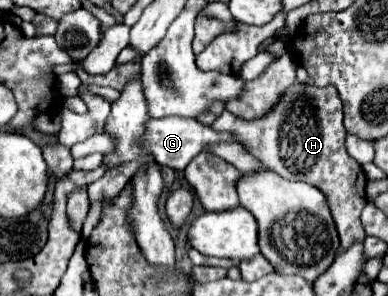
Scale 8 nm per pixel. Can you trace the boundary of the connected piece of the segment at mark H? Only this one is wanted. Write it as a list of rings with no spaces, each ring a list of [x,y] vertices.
[[[294,85],[278,103],[260,119],[240,119],[230,111],[224,111],[214,123],[212,129],[218,131],[236,131],[238,141],[260,159],[266,169],[276,171],[284,179],[306,181],[316,185],[328,197],[332,217],[342,241],[342,247],[348,247],[352,239],[366,237],[360,225],[360,211],[366,205],[366,175],[362,167],[346,153],[344,147],[344,123],[342,123],[342,101],[334,85],[316,87],[316,85]]]

